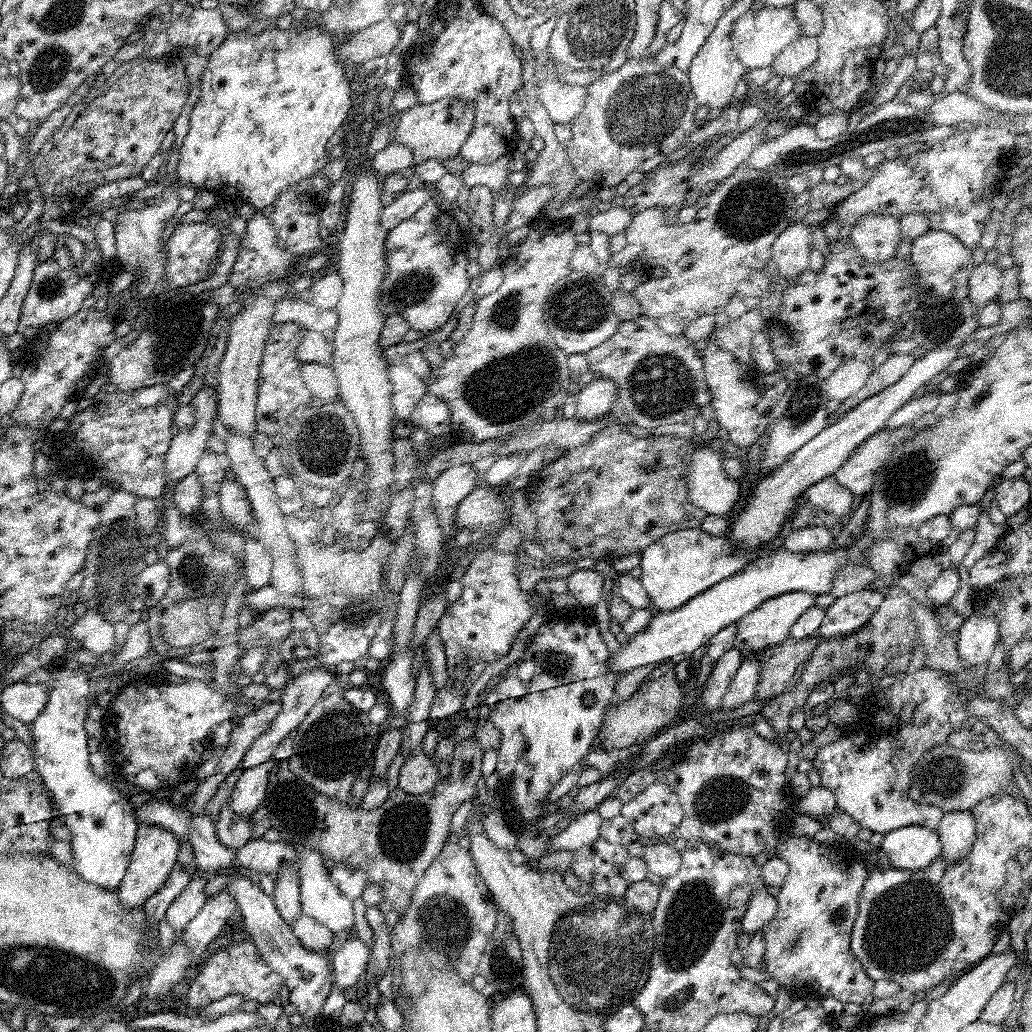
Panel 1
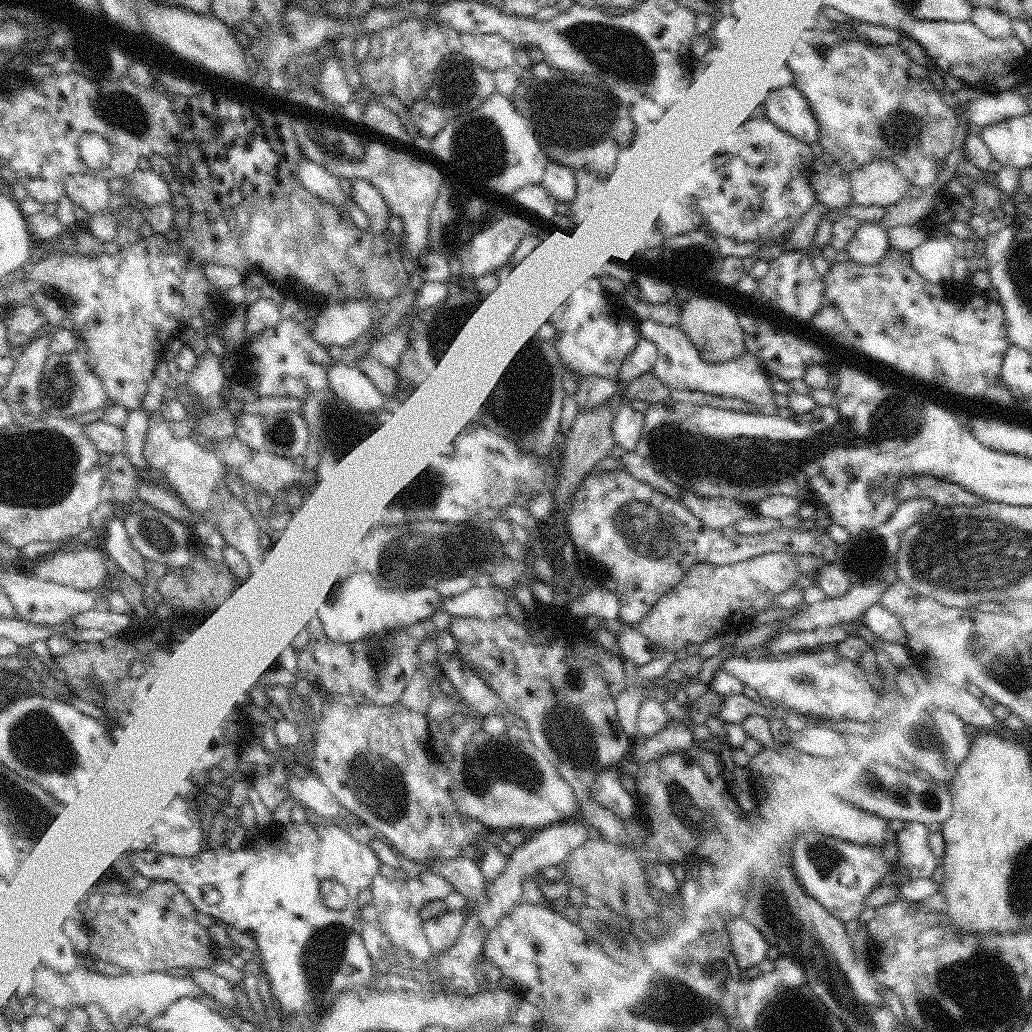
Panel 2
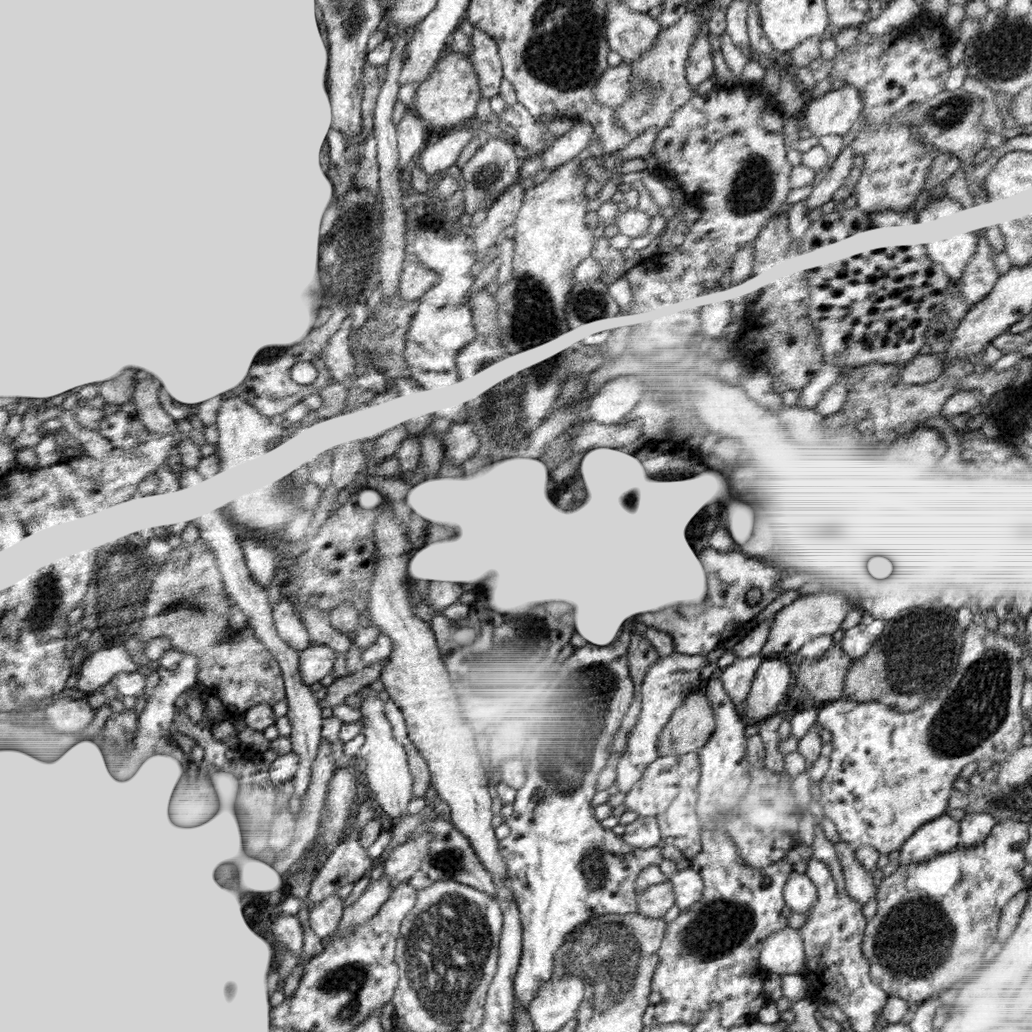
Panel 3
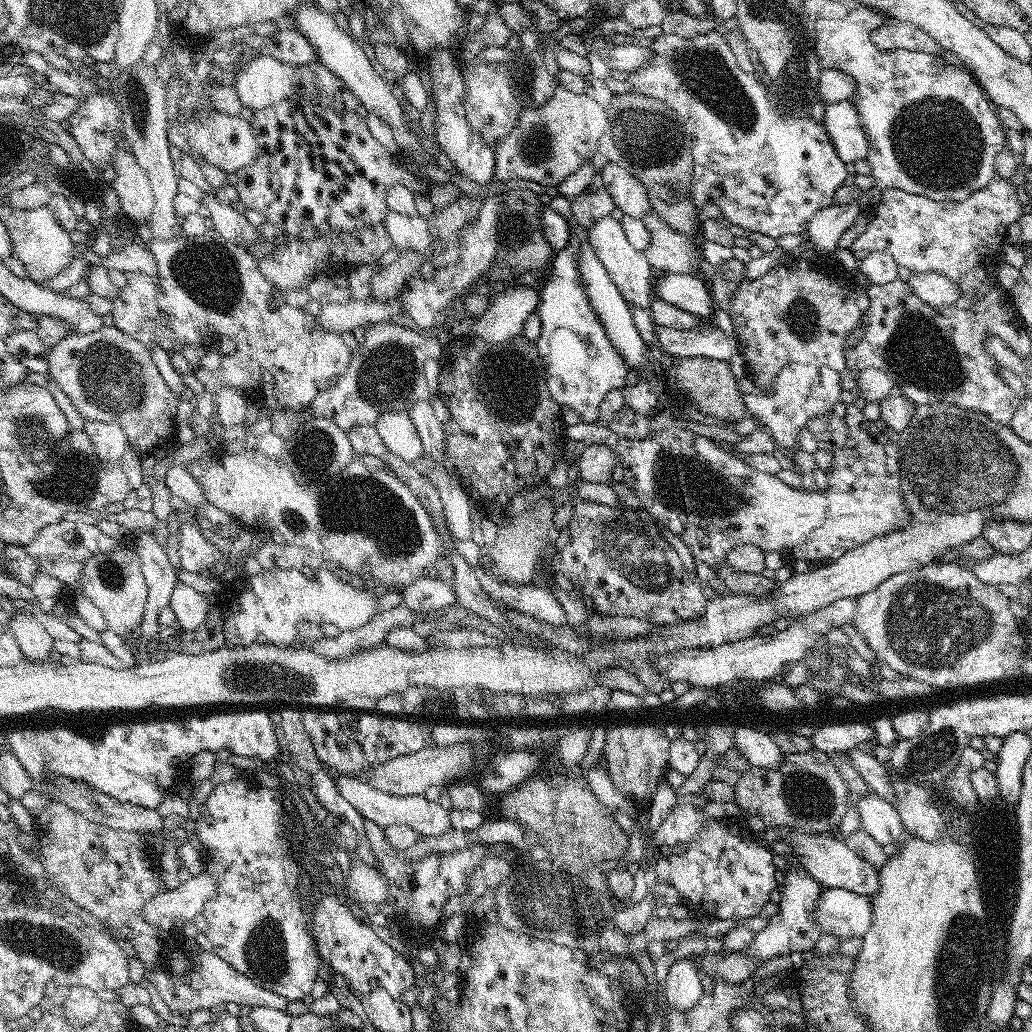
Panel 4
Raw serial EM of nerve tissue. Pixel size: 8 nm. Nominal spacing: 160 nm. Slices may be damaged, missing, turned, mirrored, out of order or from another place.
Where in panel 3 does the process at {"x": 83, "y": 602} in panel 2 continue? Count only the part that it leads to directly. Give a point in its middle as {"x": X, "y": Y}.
{"x": 429, "y": 43}

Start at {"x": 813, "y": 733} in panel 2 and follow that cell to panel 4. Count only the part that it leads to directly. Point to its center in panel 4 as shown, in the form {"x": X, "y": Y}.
{"x": 843, "y": 737}

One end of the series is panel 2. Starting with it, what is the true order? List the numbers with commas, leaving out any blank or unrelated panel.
2, 3, 4, 1

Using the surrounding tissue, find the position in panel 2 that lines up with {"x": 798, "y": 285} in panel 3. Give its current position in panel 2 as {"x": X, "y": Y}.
{"x": 248, "y": 229}

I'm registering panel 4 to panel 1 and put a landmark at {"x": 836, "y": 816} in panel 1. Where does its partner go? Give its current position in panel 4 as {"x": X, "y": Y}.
{"x": 827, "y": 213}

